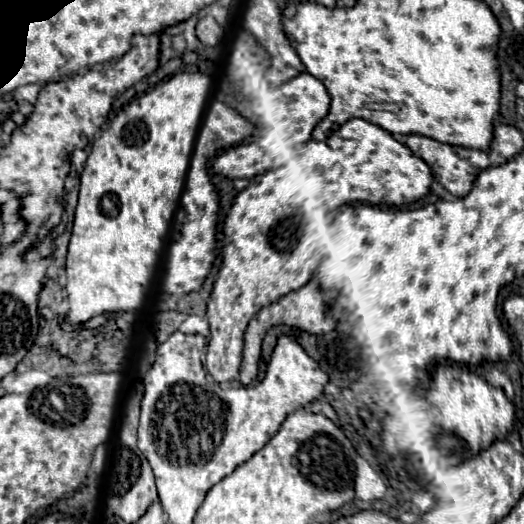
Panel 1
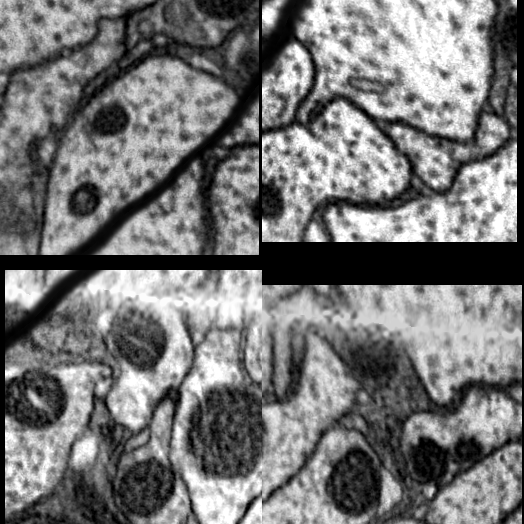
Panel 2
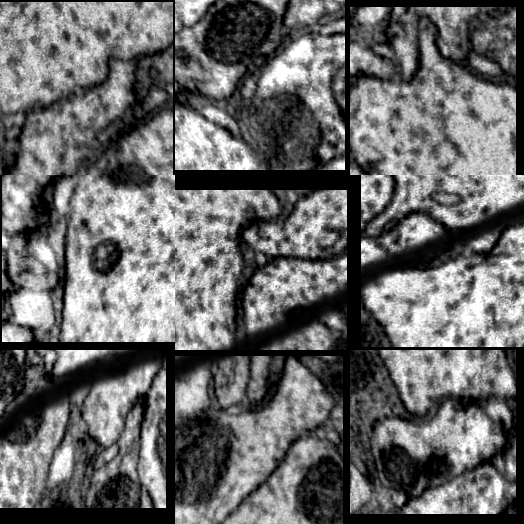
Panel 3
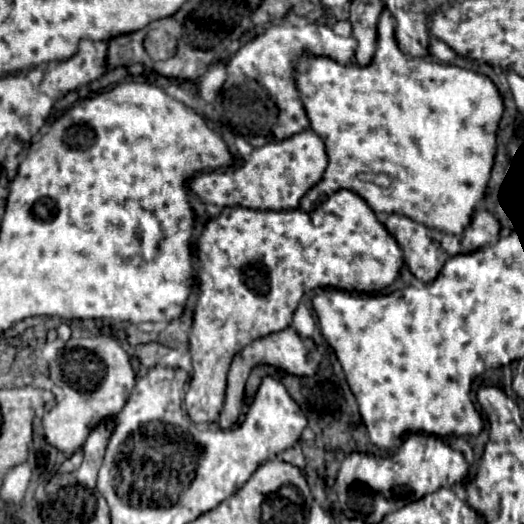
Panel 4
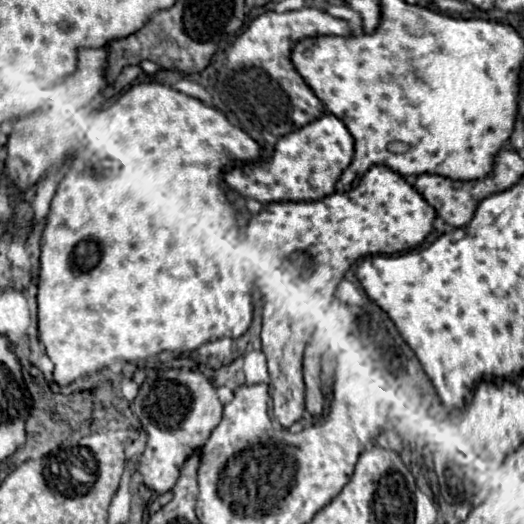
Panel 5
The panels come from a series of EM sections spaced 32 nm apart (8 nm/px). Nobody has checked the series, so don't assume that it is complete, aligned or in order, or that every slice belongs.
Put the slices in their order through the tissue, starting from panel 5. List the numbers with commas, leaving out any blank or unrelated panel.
5, 3, 2, 1, 4

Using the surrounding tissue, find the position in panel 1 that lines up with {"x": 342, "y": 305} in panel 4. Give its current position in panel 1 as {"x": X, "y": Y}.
{"x": 370, "y": 220}

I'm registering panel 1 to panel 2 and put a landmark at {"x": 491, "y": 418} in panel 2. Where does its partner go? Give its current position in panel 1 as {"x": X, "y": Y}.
{"x": 469, "y": 407}

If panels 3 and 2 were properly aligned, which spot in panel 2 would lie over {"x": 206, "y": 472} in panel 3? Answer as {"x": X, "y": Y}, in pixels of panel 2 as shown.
{"x": 241, "y": 447}

